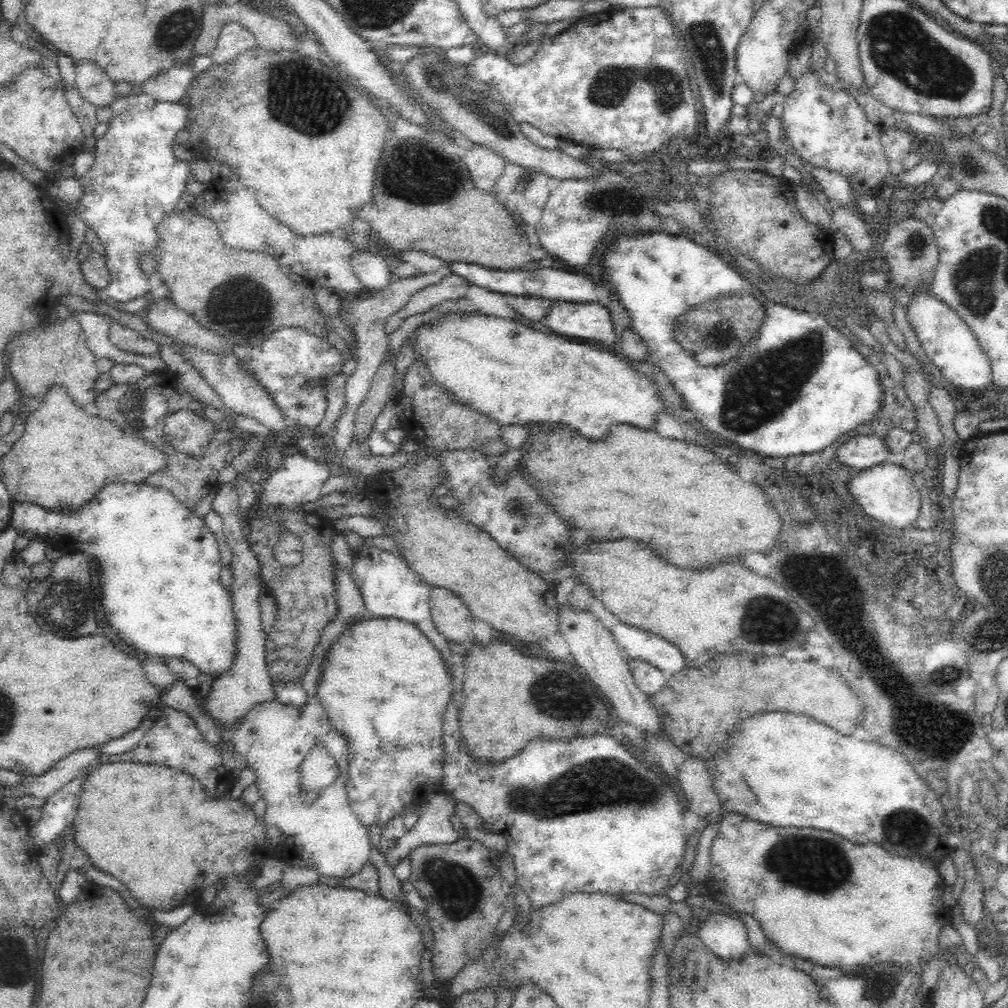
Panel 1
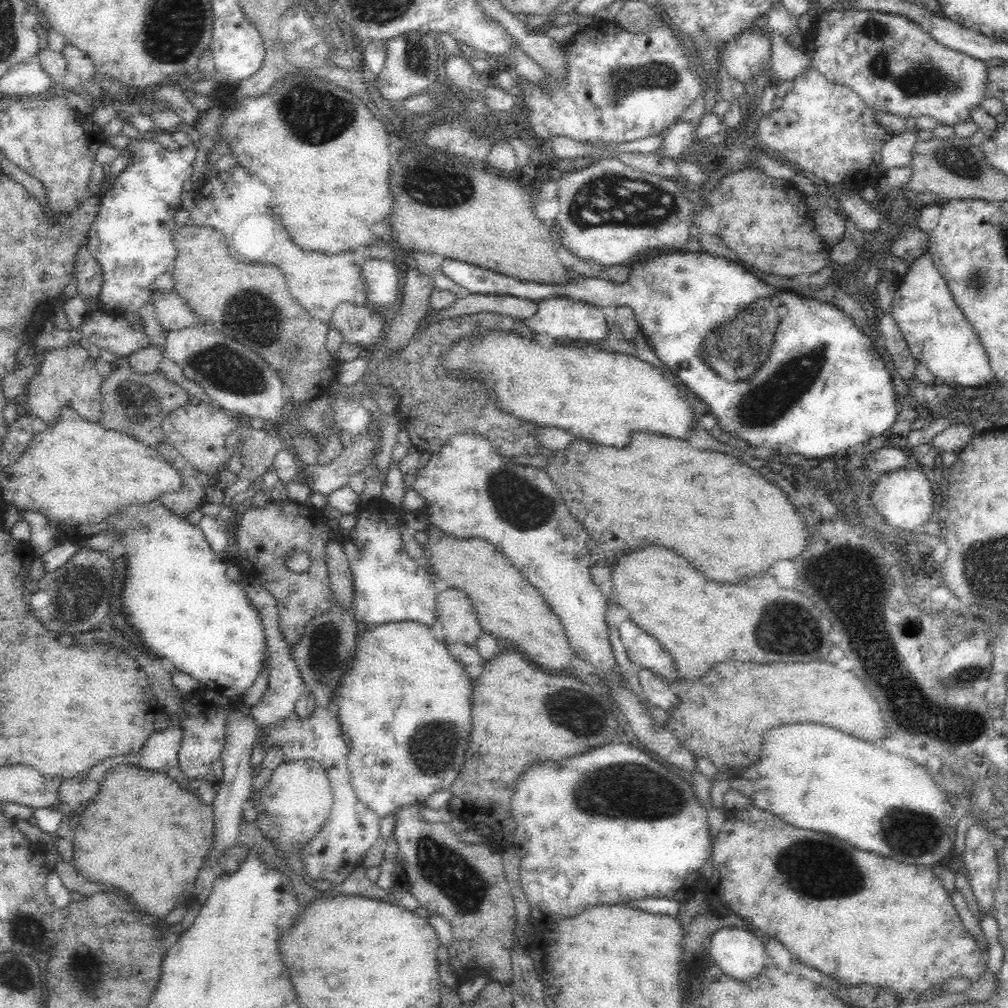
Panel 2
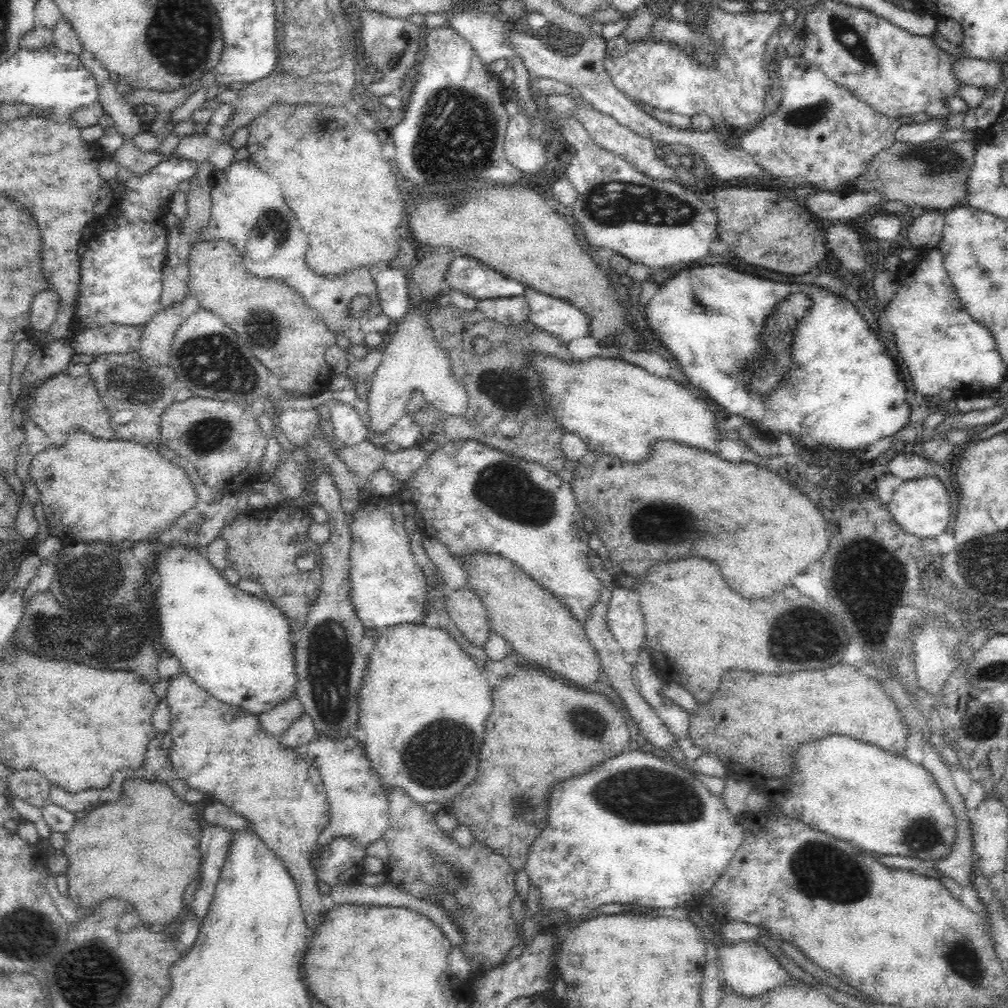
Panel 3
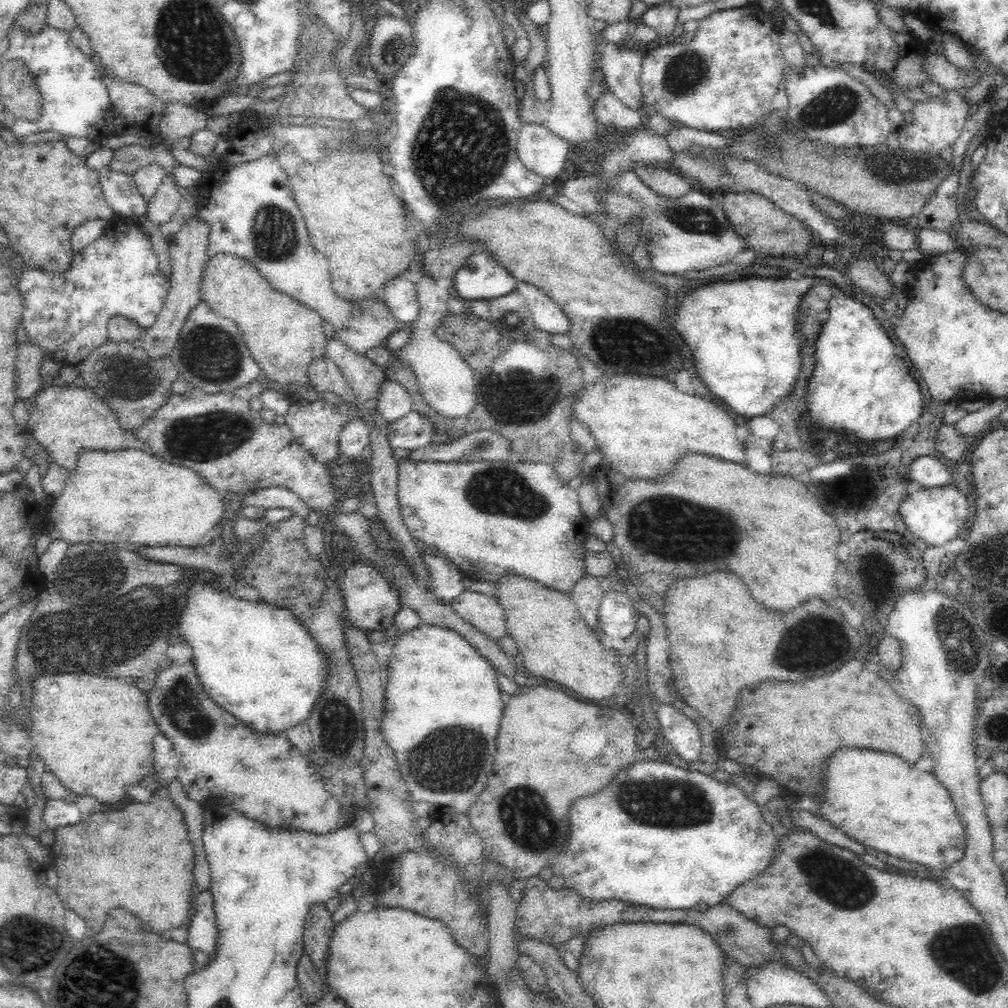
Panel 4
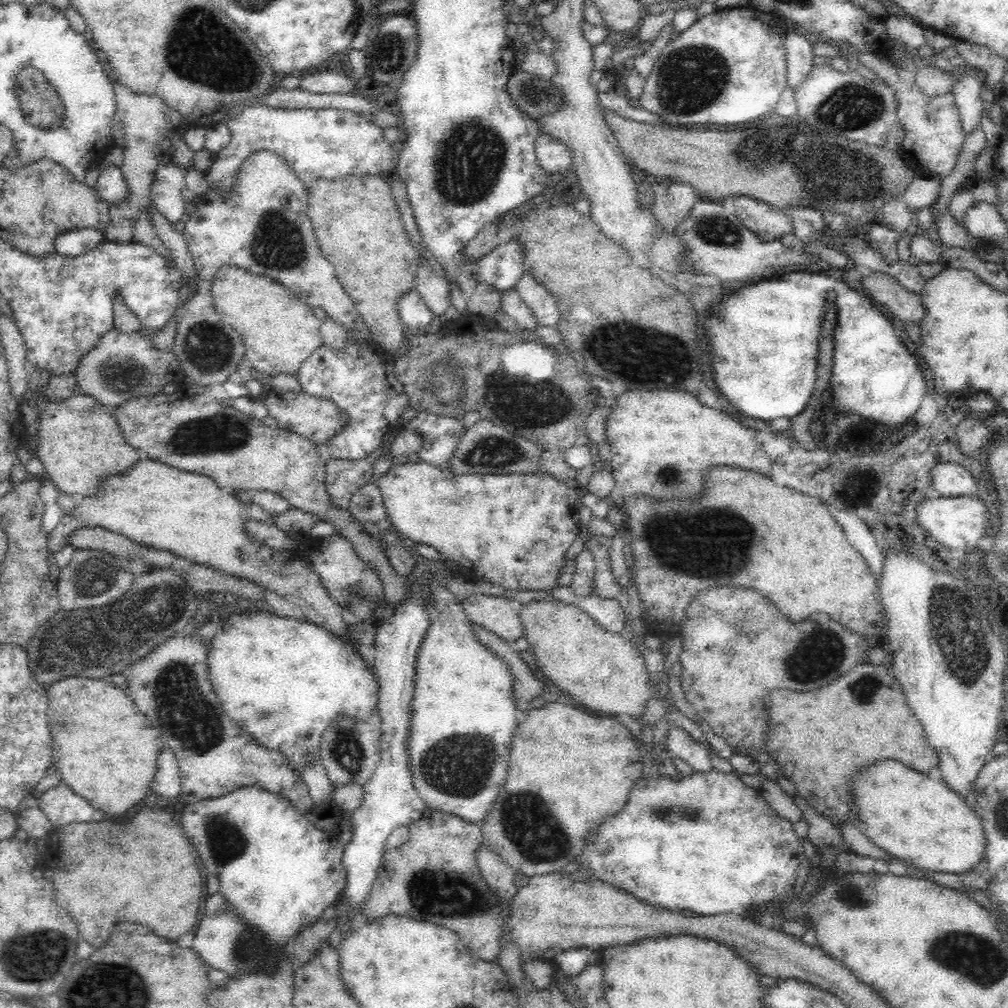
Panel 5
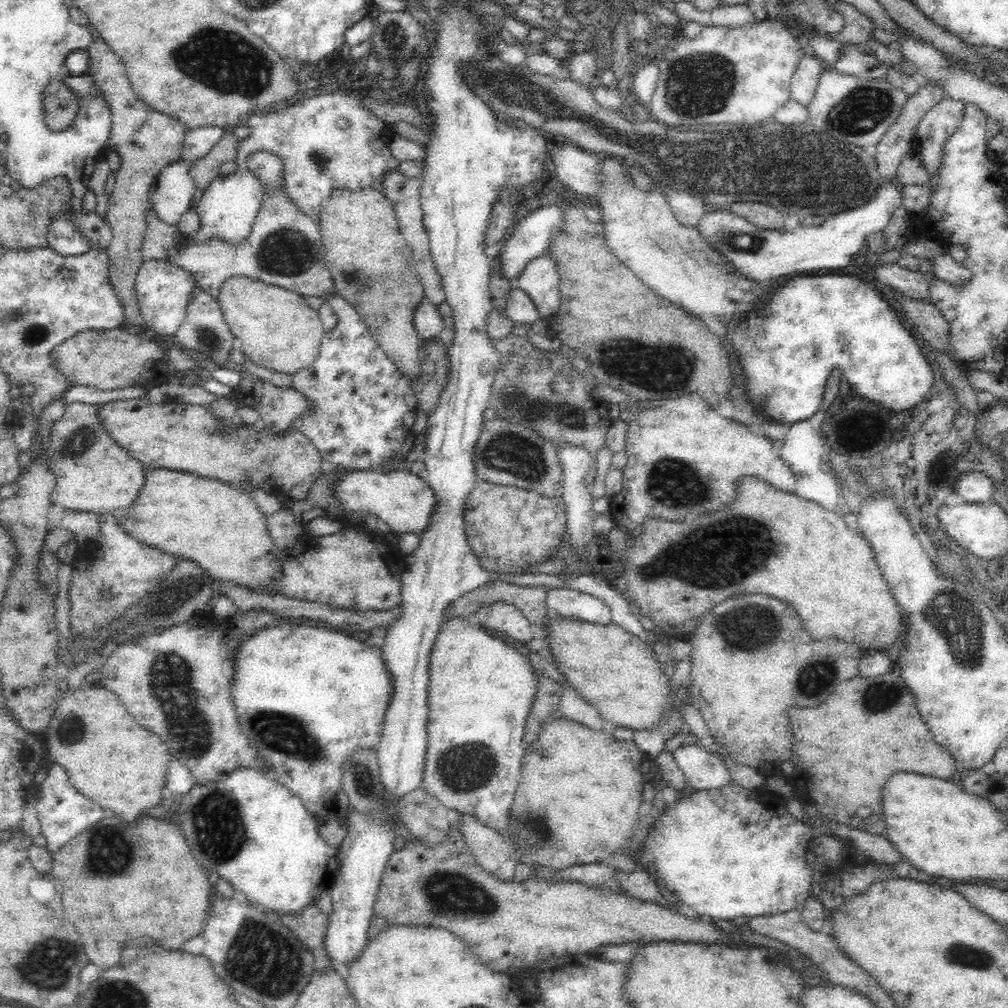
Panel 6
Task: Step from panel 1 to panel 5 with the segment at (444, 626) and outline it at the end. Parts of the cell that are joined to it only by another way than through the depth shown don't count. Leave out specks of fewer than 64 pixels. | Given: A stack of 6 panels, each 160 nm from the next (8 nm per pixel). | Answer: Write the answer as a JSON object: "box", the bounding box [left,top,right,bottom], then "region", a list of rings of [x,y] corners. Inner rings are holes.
{"box":[461,594,524,641],"region":[[[473,594],[461,602],[471,624],[482,626],[507,641],[524,637],[518,607],[504,597]]]}

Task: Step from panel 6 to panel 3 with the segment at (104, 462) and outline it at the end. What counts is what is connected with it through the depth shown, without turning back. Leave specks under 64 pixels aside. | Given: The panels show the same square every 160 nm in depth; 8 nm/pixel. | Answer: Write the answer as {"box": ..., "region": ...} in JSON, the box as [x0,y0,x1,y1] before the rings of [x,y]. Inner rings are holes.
{"box":[27,372,119,447],"region":[[[65,372],[46,379],[34,392],[34,402],[28,408],[27,417],[34,426],[44,431],[49,438],[50,445],[61,447],[68,435],[76,429],[92,435],[97,439],[119,439],[111,427],[111,417],[106,405],[100,400],[100,395],[94,387],[90,376],[70,378]]]}

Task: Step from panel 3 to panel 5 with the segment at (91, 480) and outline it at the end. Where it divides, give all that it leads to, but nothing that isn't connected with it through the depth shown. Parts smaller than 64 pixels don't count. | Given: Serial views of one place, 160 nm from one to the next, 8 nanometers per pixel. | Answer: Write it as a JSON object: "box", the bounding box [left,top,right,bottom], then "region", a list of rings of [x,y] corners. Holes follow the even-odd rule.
{"box":[47,457,358,647],"region":[[[146,457],[131,466],[125,475],[110,476],[102,483],[99,495],[84,498],[73,510],[73,515],[63,515],[59,525],[47,535],[49,552],[54,554],[68,545],[70,532],[78,528],[102,527],[130,538],[132,542],[170,552],[194,565],[208,565],[216,571],[259,584],[299,606],[310,623],[323,627],[354,647],[358,646],[348,638],[347,625],[342,619],[344,607],[330,599],[316,571],[310,567],[290,570],[292,553],[270,548],[247,535],[242,516],[246,504],[233,492],[222,492],[208,476],[186,472]]]}

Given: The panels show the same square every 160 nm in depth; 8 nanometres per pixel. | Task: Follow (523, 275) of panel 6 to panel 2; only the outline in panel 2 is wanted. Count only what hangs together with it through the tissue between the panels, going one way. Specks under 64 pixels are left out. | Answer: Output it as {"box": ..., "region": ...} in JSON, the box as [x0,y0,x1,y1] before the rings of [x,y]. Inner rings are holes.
{"box":[523,296,610,341],"region":[[[548,296],[544,300],[538,301],[536,314],[524,319],[523,322],[538,334],[546,334],[555,339],[567,338],[579,341],[602,340],[602,338],[606,338],[610,329],[601,307],[562,296]]]}

